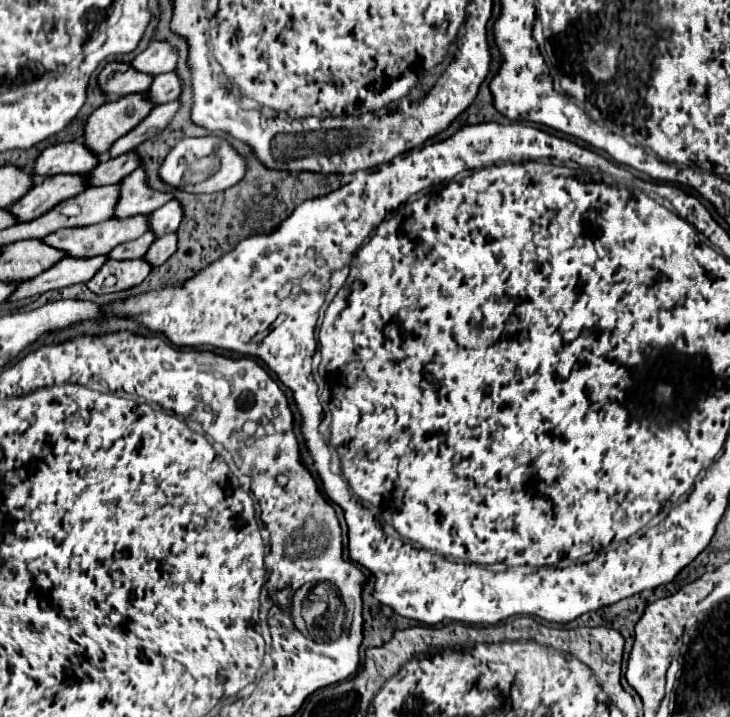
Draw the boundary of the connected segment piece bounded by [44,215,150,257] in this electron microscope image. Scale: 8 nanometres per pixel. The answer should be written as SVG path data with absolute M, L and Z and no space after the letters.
M132 215L126 219L106 219L88 227L64 227L54 231L52 235L44 237L44 243L48 243L50 247L62 249L66 251L66 255L70 257L92 257L92 255L102 255L102 253L110 253L116 245L138 239L142 233L146 233L150 229L150 215Z

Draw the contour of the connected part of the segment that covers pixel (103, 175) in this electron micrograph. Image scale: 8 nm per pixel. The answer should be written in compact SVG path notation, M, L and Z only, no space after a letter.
M128 151L120 157L108 159L108 161L100 161L98 167L94 171L90 171L92 175L92 185L108 185L108 183L120 183L124 177L128 177L138 165L140 165L140 155L134 151Z

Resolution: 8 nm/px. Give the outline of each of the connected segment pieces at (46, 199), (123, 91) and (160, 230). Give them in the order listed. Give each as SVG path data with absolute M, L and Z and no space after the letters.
M52 175L44 181L38 181L32 191L18 199L10 209L12 213L16 213L18 221L36 219L42 213L50 211L50 207L58 205L64 199L80 195L88 187L88 175Z
M112 61L112 63L106 63L98 81L106 95L122 97L122 95L130 95L130 93L148 91L154 81L154 75L136 71L136 69L132 69L130 63Z
M172 199L170 203L152 213L152 231L156 231L156 237L178 231L182 219L184 219L184 207L178 199Z

